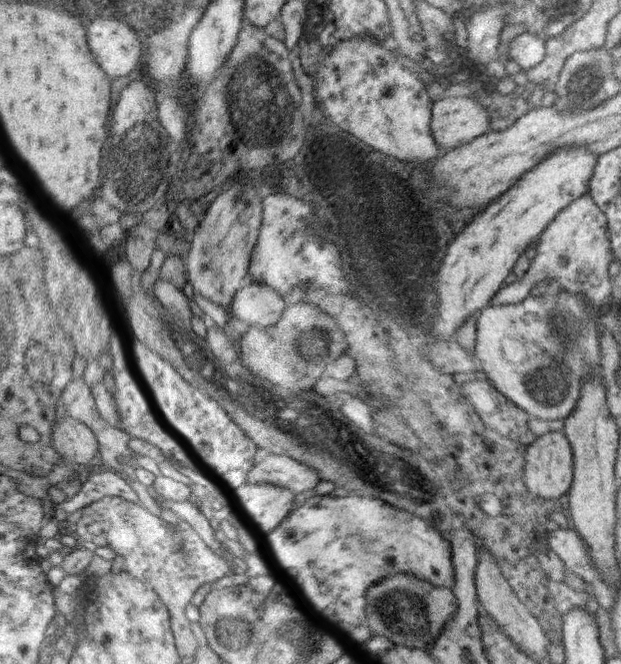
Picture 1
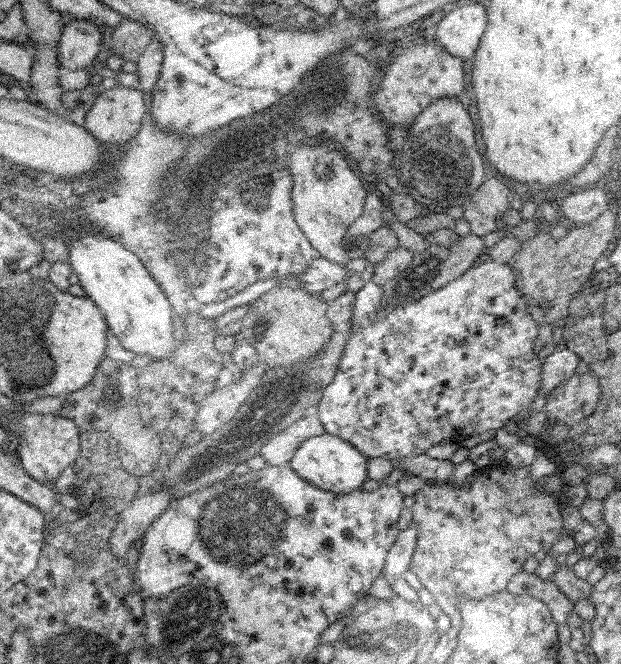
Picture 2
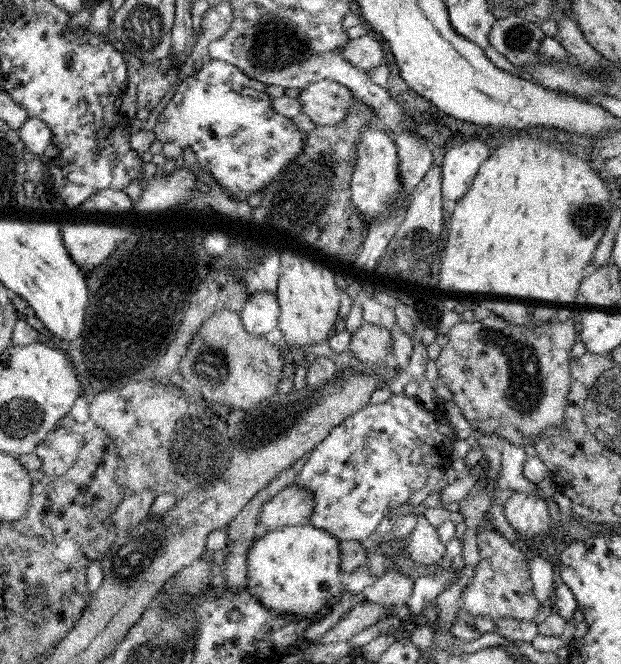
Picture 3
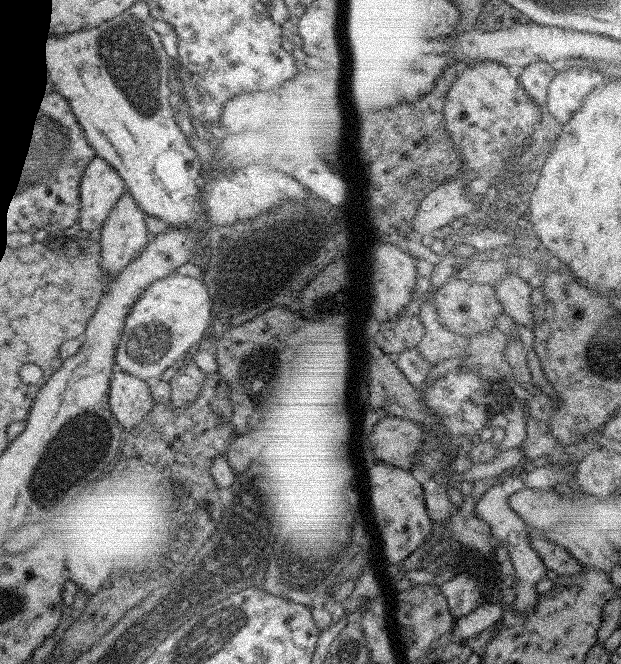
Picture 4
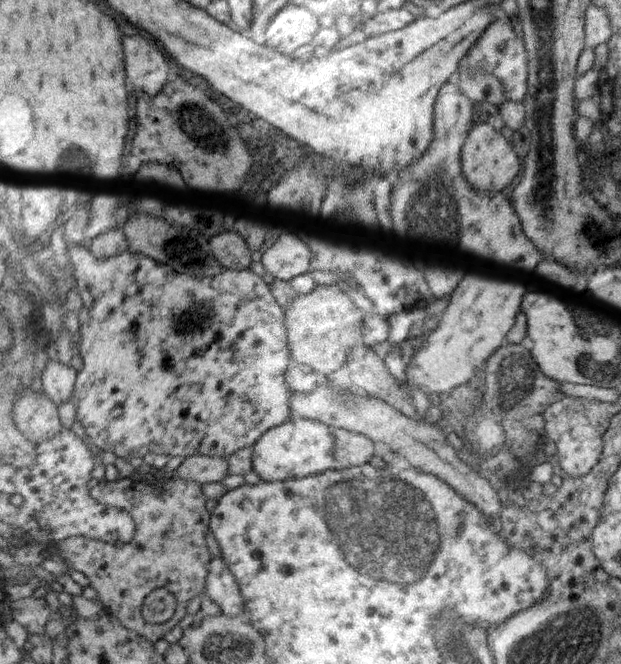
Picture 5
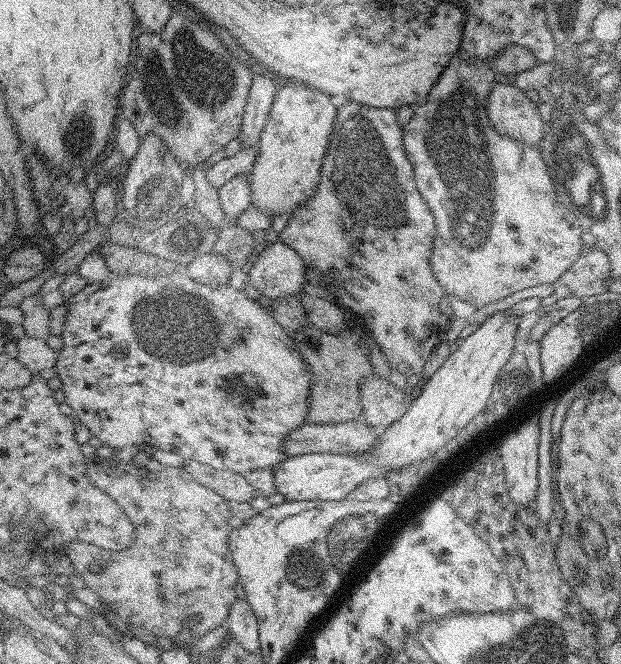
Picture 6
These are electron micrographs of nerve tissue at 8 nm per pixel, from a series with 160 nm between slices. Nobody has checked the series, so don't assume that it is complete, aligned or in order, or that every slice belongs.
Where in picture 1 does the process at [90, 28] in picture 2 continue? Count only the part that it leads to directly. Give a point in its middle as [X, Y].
[527, 49]

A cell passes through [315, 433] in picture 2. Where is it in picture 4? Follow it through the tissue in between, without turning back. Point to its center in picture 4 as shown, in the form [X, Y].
[396, 440]

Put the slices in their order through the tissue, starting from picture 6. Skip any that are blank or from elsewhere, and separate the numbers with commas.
6, 5, 2, 1, 3, 4

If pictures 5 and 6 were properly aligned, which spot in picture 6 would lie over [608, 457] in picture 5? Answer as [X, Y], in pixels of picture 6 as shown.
[553, 443]

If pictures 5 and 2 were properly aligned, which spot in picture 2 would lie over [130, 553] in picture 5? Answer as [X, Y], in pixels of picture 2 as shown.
[488, 538]

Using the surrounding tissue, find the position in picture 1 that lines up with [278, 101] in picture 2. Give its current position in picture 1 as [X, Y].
[302, 110]

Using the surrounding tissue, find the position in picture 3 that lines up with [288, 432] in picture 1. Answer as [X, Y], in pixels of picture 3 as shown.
[249, 467]

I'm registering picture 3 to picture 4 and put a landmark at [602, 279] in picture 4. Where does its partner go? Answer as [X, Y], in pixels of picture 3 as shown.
[504, 334]

